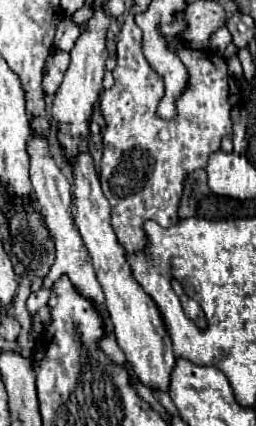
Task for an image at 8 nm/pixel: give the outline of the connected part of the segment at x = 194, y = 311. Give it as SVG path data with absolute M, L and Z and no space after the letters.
M171 280L171 286L173 286L175 294L179 296L185 314L187 314L187 316L189 316L189 318L199 326L199 330L205 330L205 328L207 328L207 320L205 320L205 314L203 314L201 306L199 306L193 298L189 298L189 296L183 292L183 286L181 286L177 280Z

